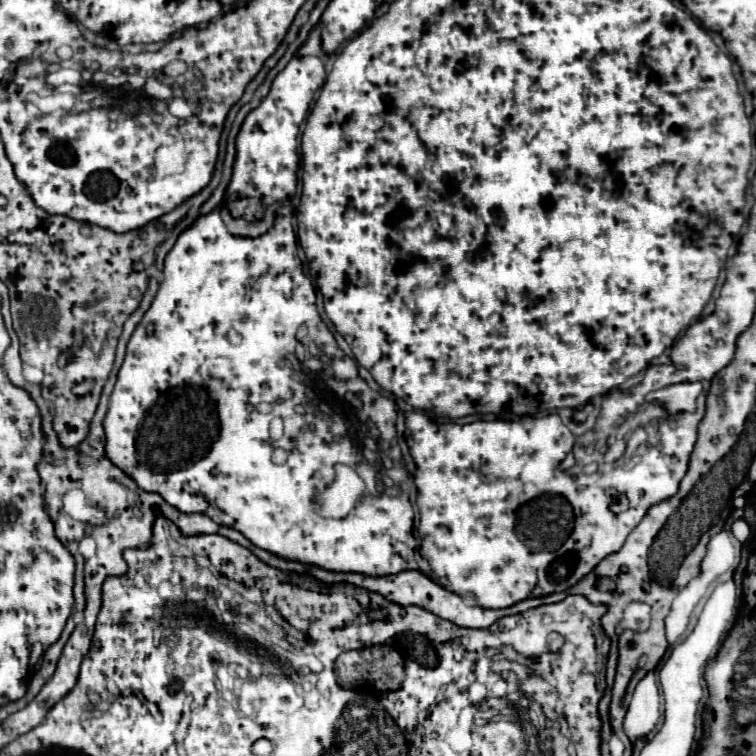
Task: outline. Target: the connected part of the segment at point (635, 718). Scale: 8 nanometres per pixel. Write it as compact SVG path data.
M655 671L646 673L646 677L636 685L636 691L632 695L632 703L624 717L624 733L630 741L636 741L638 737L648 735L660 717L660 705L662 705L659 693L658 681Z

